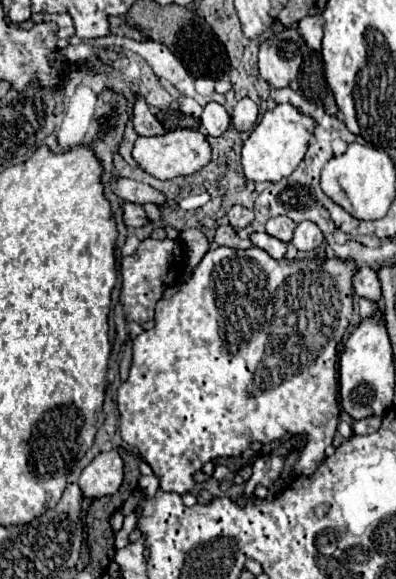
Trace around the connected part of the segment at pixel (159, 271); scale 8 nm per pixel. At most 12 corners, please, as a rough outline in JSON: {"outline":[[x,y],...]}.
{"outline":[[144,238],[122,258],[128,322],[154,318],[178,278],[180,240]]}

